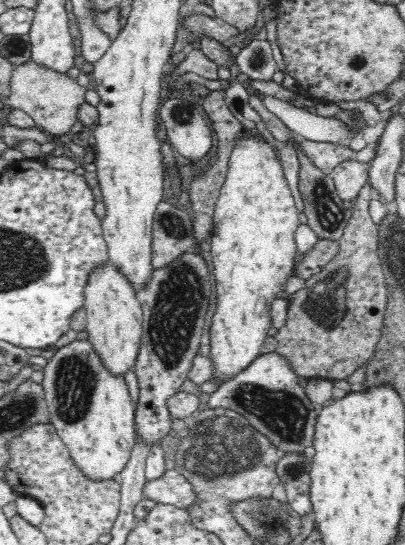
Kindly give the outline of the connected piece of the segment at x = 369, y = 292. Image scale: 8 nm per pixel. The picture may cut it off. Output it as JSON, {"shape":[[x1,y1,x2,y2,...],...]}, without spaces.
{"shape":[[365,183,353,200,353,212,341,238,339,250,323,270,305,281,305,286,288,299,287,323,279,328,276,352,291,362,290,367,306,379,327,379,331,382,348,379,357,368,367,363,376,350,382,334,382,323,387,308,387,286,379,261,378,224,372,219,368,206,371,200,370,185]]}

